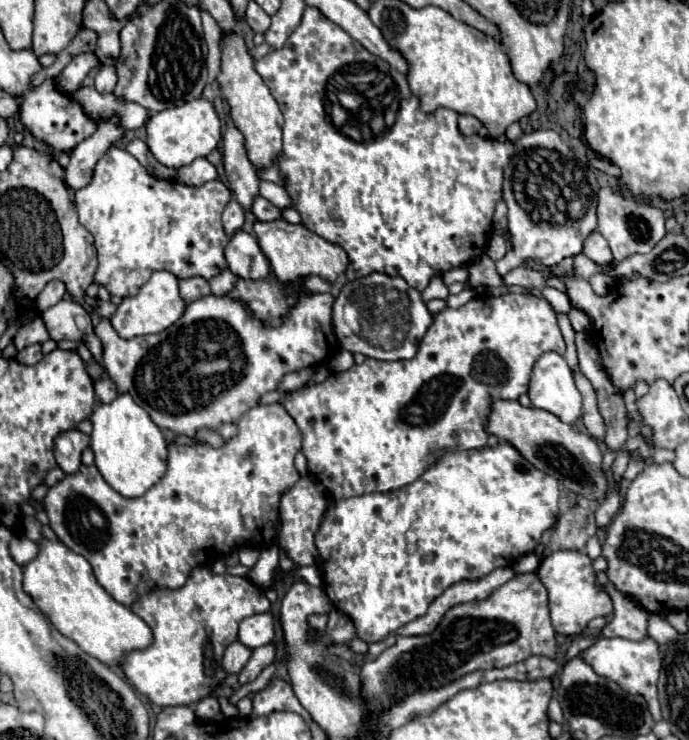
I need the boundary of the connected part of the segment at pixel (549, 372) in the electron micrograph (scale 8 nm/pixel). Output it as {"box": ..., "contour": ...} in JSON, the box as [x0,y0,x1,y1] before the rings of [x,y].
{"box":[528,353,582,425],"contour":[[[544,353],[536,361],[528,395],[530,395],[532,407],[542,407],[542,409],[554,413],[560,421],[564,421],[568,425],[574,425],[582,413],[582,395],[574,385],[574,375],[572,375],[568,363],[564,361],[564,357],[558,353]]]}

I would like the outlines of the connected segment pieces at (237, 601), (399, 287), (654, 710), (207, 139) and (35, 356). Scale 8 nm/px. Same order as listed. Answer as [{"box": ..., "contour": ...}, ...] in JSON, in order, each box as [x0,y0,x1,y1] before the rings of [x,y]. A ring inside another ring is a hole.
[{"box":[122,567,270,705],"contour":[[[198,567],[188,577],[182,589],[158,589],[144,595],[132,605],[132,611],[142,617],[154,633],[150,649],[128,653],[122,669],[128,681],[142,695],[184,695],[178,705],[192,705],[208,697],[228,673],[220,669],[224,649],[238,639],[238,625],[244,617],[260,611],[270,611],[270,601],[264,591],[248,577],[216,575],[206,567]]]},{"box":[332,273,434,361],"contour":[[[372,273],[362,279],[346,283],[340,291],[340,297],[334,303],[334,313],[332,313],[334,333],[342,349],[350,353],[362,353],[378,361],[412,359],[416,355],[418,343],[422,341],[432,321],[434,317],[426,309],[426,303],[422,301],[420,293],[412,289],[402,277],[390,277],[384,273]],[[348,303],[358,311],[358,327],[360,327],[358,331],[344,321],[344,307]]]},{"box":[580,637,662,719],"contour":[[[596,637],[596,641],[584,649],[584,653],[580,653],[580,657],[598,673],[604,675],[606,679],[616,681],[624,691],[628,693],[640,693],[646,697],[650,713],[654,719],[662,719],[660,713],[660,703],[658,703],[658,689],[656,689],[656,681],[660,677],[660,651],[658,651],[658,643],[652,639],[644,639],[644,641],[628,641],[622,637]]]},{"box":[146,99,220,169],"contour":[[[194,99],[180,107],[172,107],[160,113],[154,113],[146,123],[146,143],[152,155],[166,167],[180,169],[192,163],[198,157],[206,157],[220,143],[220,119],[214,111],[214,105],[206,99]]]},{"box":[16,345,42,365],"contour":[[[30,345],[26,349],[22,349],[18,355],[16,355],[16,361],[20,361],[22,365],[34,365],[38,363],[42,357],[42,351],[40,351],[40,345]]]}]

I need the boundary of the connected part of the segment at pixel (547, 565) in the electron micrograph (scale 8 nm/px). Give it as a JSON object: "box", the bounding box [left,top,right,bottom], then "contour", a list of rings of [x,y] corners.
{"box":[538,551,612,637],"contour":[[[556,551],[546,557],[538,567],[538,577],[548,589],[550,597],[550,615],[556,633],[576,637],[582,635],[584,627],[594,617],[608,617],[612,613],[612,601],[604,593],[604,589],[594,585],[594,569],[592,559],[580,551]]]}

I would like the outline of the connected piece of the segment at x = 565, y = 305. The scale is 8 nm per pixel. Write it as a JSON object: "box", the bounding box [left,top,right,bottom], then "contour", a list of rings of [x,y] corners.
{"box":[542,287,572,313],"contour":[[[546,287],[542,293],[544,293],[544,299],[554,307],[556,313],[568,313],[570,311],[572,305],[570,305],[566,293],[562,293],[562,291],[554,289],[554,287]]]}

